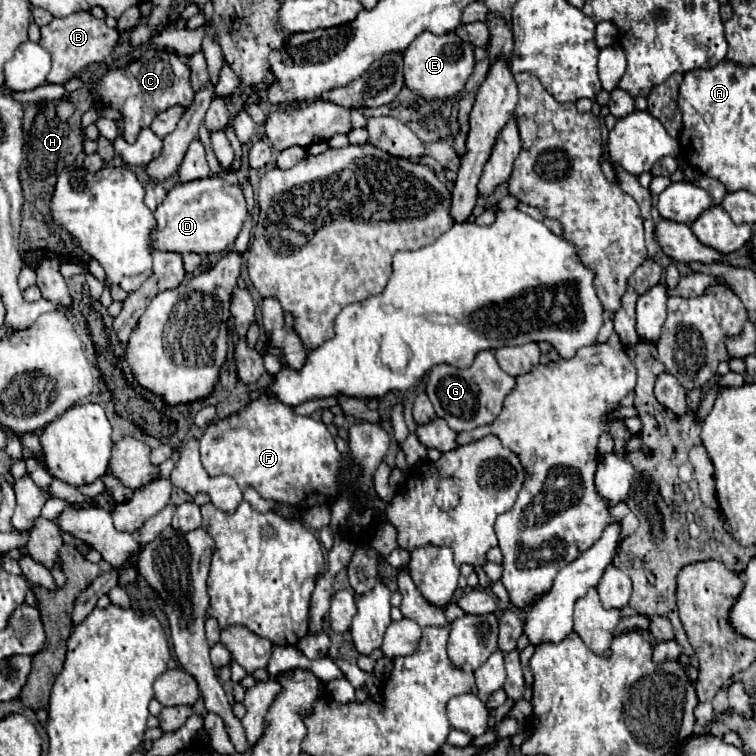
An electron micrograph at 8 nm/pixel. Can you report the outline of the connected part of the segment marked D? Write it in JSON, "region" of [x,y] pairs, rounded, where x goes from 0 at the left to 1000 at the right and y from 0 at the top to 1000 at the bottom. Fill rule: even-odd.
{"region":[[[275,233],[233,243],[222,254],[220,265],[204,278],[206,302],[201,304],[201,331],[235,333],[235,336],[296,333],[307,328],[325,286],[328,286],[325,265],[317,246],[304,246],[291,233]]]}

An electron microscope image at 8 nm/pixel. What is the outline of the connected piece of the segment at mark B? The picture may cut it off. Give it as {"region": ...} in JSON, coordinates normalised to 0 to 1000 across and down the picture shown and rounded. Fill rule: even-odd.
{"region":[[[98,16],[85,24],[71,24],[66,32],[53,37],[53,61],[69,74],[69,93],[63,98],[63,111],[87,111],[108,90],[119,85],[132,85],[151,66],[148,37],[138,26],[124,24],[119,16]]]}

